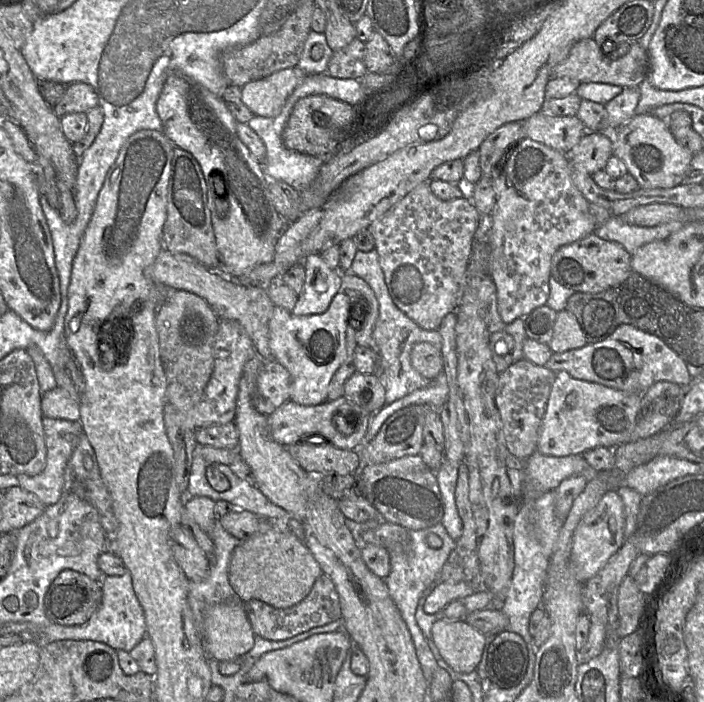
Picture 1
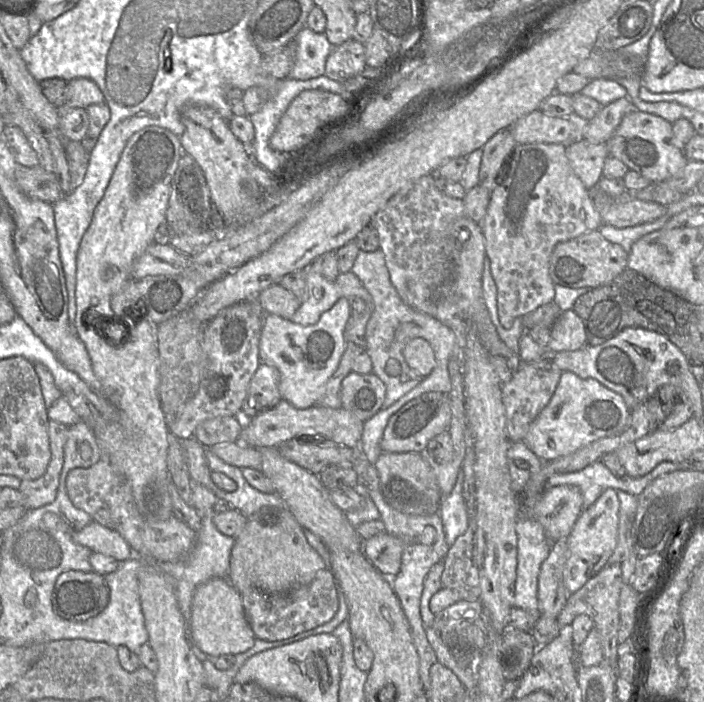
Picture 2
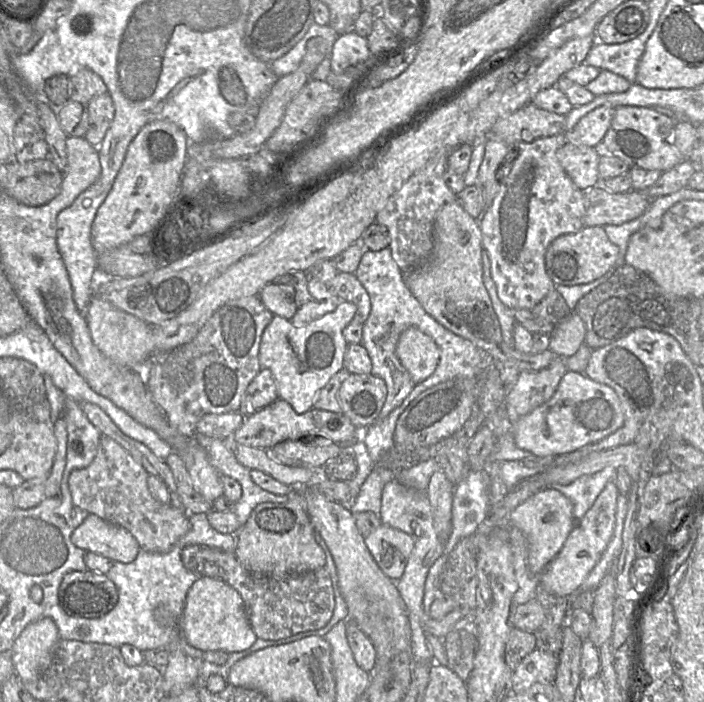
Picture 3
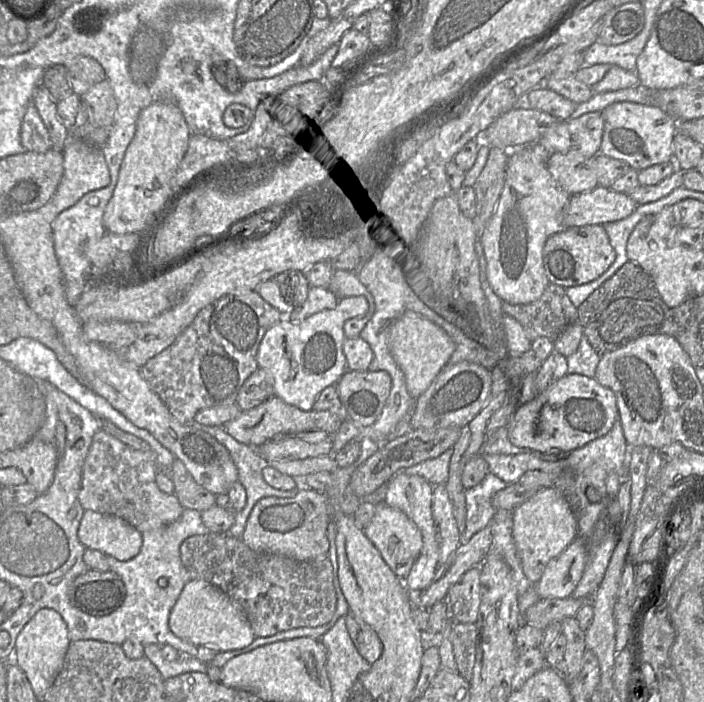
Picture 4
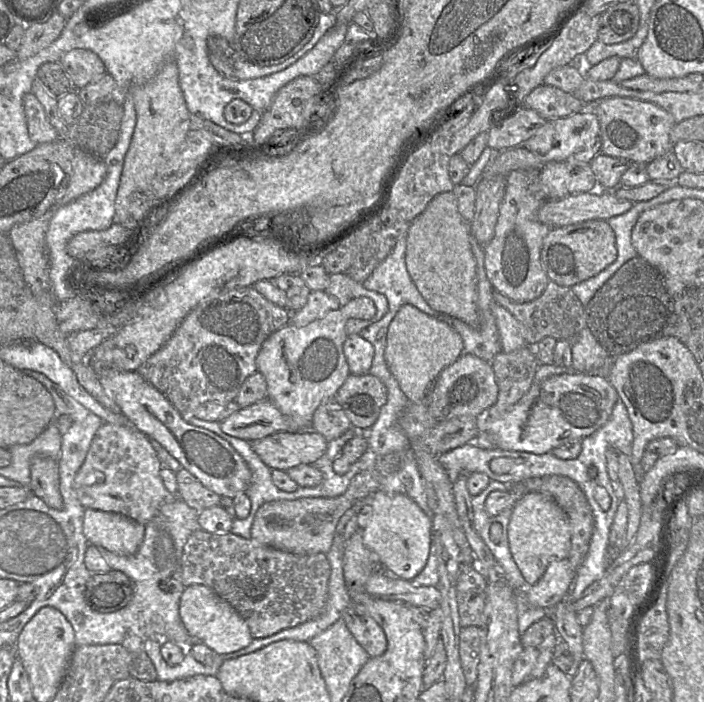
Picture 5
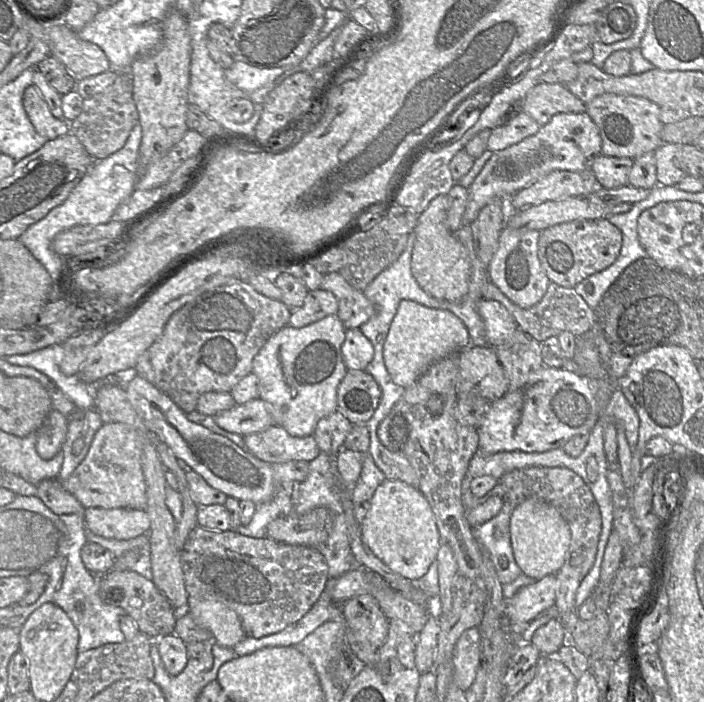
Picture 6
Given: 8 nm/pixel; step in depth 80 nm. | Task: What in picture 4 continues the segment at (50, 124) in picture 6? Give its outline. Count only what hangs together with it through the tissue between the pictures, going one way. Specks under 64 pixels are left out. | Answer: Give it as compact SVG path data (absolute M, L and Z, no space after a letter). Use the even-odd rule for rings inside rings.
M31 103L23 117L20 130L21 144L29 152L45 153L51 148L51 140L37 108Z

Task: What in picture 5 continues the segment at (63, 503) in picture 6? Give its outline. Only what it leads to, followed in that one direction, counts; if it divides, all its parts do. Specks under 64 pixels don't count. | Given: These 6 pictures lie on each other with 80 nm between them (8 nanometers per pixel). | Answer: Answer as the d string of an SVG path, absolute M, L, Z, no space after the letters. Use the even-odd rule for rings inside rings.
M36 456L30 464L29 491L41 498L48 506L60 509L63 498L59 489L58 463L56 460Z

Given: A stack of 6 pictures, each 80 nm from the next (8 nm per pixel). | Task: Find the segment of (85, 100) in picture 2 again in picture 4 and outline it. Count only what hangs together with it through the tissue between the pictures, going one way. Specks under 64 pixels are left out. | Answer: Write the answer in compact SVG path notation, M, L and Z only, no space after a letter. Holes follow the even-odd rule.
M79 56L65 64L73 93L81 96L92 86L107 79L101 64L92 57Z

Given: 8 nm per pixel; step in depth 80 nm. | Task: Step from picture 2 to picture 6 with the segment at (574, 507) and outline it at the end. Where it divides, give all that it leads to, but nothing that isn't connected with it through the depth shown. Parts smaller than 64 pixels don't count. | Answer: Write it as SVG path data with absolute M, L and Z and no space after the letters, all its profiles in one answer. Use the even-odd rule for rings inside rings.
M529 498L512 511L510 537L515 561L522 573L540 580L546 575L555 574L563 565L570 547L571 531L554 506L538 498Z

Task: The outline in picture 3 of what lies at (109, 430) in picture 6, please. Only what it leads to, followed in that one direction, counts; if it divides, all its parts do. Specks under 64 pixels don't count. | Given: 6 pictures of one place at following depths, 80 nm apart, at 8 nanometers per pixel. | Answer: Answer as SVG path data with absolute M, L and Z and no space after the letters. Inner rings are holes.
M101 436L91 464L73 470L68 483L74 505L127 529L141 550L165 553L189 531L189 515L169 503L157 501L149 491L148 477L147 471L117 442Z

